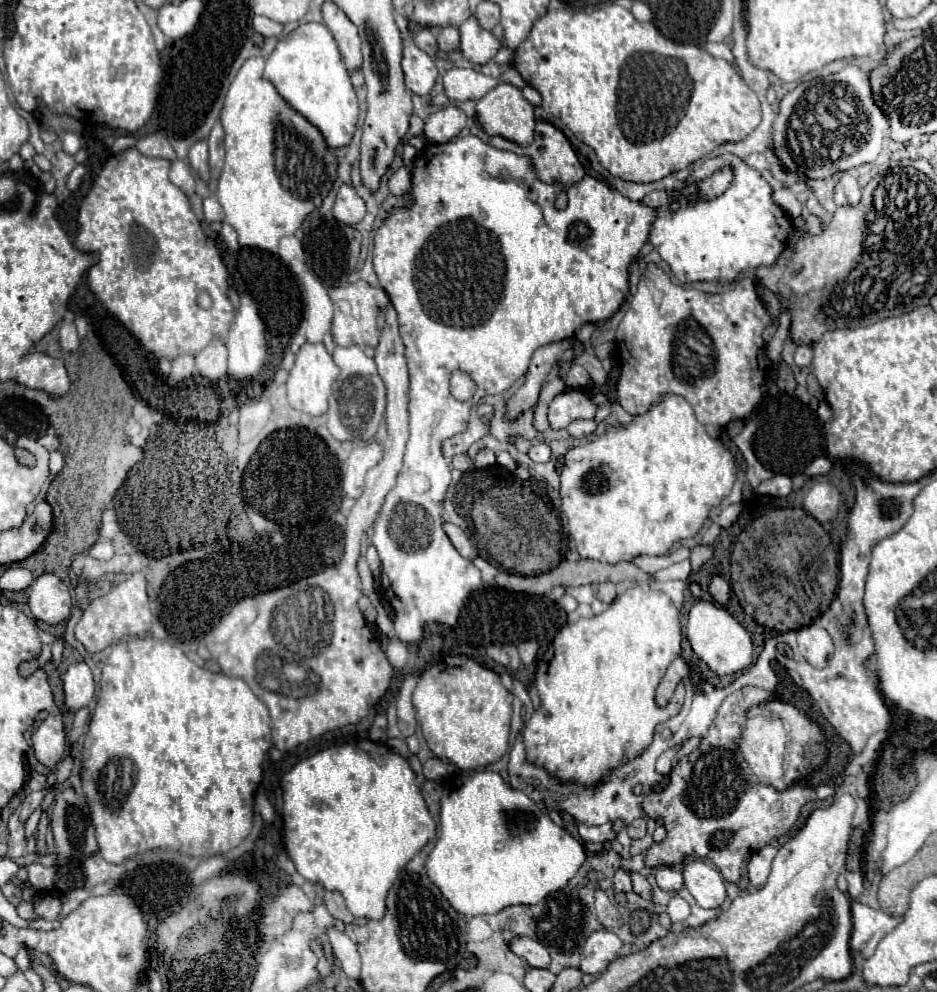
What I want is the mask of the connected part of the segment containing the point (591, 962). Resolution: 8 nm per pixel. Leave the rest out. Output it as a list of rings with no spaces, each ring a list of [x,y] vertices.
[[[598,930],[594,932],[580,954],[580,970],[584,974],[602,974],[606,970],[606,966],[620,956],[622,950],[622,940],[608,930]]]

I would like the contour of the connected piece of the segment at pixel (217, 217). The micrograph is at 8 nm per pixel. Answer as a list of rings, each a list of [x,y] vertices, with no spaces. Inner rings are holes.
[[[206,198],[204,200],[204,218],[208,222],[222,222],[224,220],[224,212],[222,212],[222,206],[218,204],[216,198]]]

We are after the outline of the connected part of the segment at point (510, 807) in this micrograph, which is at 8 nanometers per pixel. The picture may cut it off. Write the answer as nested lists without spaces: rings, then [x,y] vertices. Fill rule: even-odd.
[[[472,772],[456,790],[448,790],[440,804],[440,838],[428,856],[426,872],[452,908],[466,918],[496,914],[514,904],[538,904],[550,892],[568,884],[586,860],[584,848],[564,828],[556,826],[524,792],[510,788],[500,774]]]

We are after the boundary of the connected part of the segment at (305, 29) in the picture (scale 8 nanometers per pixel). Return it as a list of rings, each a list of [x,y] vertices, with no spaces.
[[[308,22],[284,36],[276,50],[266,58],[264,76],[274,88],[278,88],[278,94],[290,104],[290,108],[322,132],[330,150],[344,148],[352,142],[358,126],[358,98],[338,44],[324,24]]]

